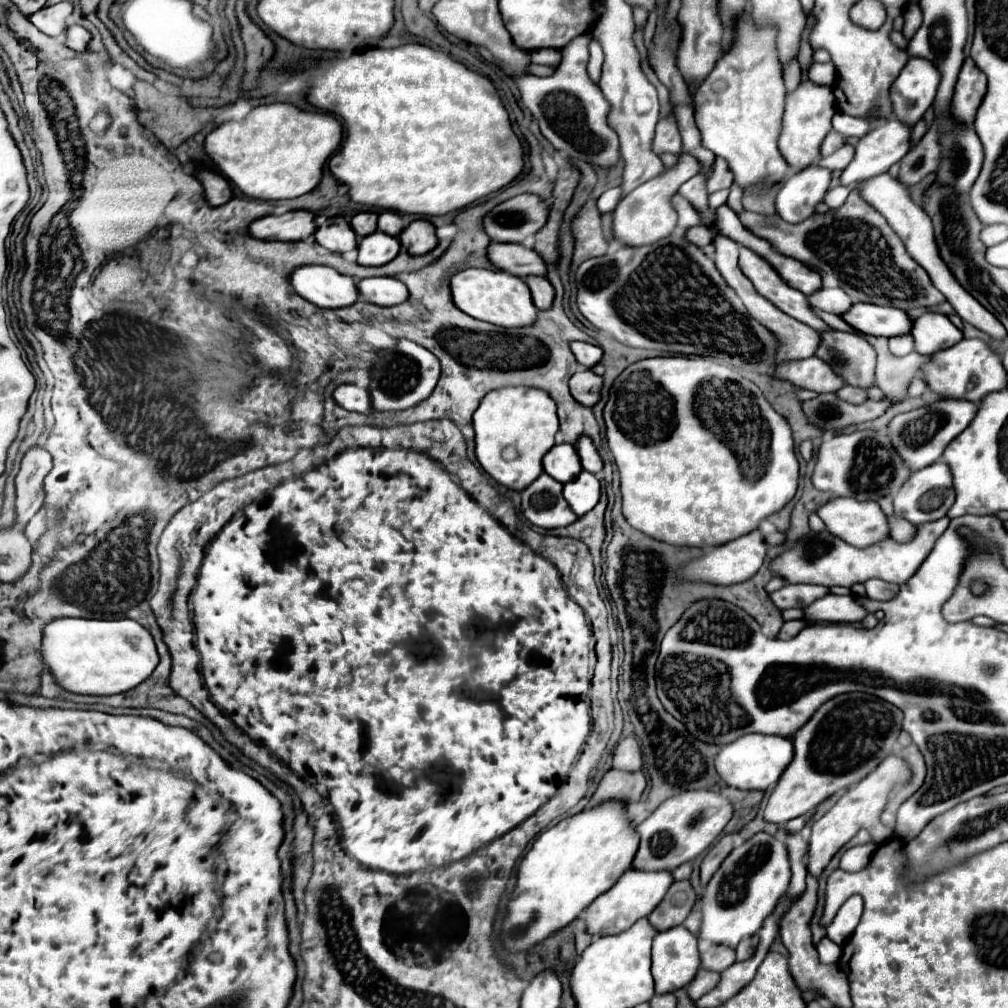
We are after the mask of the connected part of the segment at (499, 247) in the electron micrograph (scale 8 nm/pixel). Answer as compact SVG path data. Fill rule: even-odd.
M491 242L489 250L487 250L487 258L491 260L493 266L525 278L527 274L537 274L537 276L547 276L547 266L543 262L543 258L531 250L525 248L521 244L497 244Z

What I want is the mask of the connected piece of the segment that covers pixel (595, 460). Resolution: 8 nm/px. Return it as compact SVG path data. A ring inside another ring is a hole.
M583 434L583 436L577 440L575 446L577 446L577 454L579 454L579 458L581 458L583 470L587 470L587 472L591 472L591 474L597 474L597 472L603 468L603 462L601 462L601 456L599 456L597 448L593 446L591 438Z

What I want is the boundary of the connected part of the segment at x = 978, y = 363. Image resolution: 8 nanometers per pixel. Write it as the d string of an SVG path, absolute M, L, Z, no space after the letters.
M979 338L973 340L961 340L953 348L939 350L931 354L929 362L921 366L921 372L925 376L925 382L929 390L945 396L945 398L965 398L971 402L983 400L989 392L1003 390L1007 386L1007 372L1001 364L1001 356L989 348Z

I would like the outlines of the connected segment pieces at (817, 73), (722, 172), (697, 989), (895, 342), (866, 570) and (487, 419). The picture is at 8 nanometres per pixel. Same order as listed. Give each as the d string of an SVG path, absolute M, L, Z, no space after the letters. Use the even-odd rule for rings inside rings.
M815 62L813 66L811 66L811 70L807 72L807 76L809 76L809 80L813 82L819 82L819 84L831 84L833 80L835 80L835 66L829 62L829 64L819 64L819 62Z
M715 158L715 164L713 164L713 176L709 178L707 182L707 192L717 192L717 190L723 190L723 188L729 188L733 184L733 172L729 170L727 162L723 158Z
M699 970L697 976L693 978L693 982L687 986L687 994L689 998L695 1002L699 1000L703 994L707 994L709 990L713 990L719 982L719 974L717 972L709 972L709 970Z
M911 334L889 338L889 350L891 350L893 356L905 356L905 354L909 354L913 350L913 338L911 338Z
M941 518L937 522L925 522L917 528L917 534L911 542L899 544L893 538L887 538L885 542L877 542L877 546L869 546L869 550L857 550L843 542L841 538L829 534L827 530L823 532L813 532L813 534L825 534L825 536L813 536L809 540L809 534L801 536L793 548L785 550L777 558L769 562L769 570L775 576L781 576L787 584L821 584L821 586L845 586L851 588L853 584L863 584L871 578L881 578L885 582L893 584L905 584L917 568L923 564L927 554L933 550L933 542L945 532L949 526L949 518Z
M499 388L491 390L483 396L479 408L473 414L473 428L475 428L475 454L483 470L495 478L499 484L523 490L543 472L541 460L555 444L555 432L559 430L557 410L553 398L539 390L539 388ZM513 446L517 456L513 460L503 458L503 450Z

